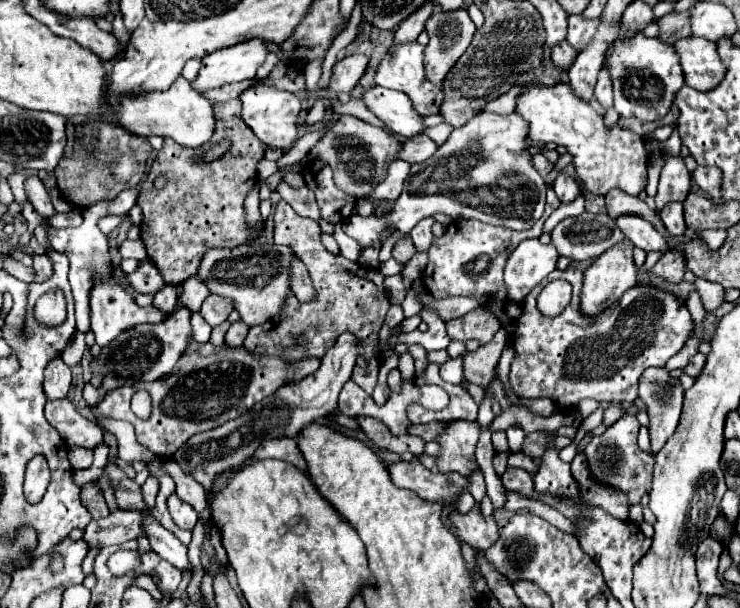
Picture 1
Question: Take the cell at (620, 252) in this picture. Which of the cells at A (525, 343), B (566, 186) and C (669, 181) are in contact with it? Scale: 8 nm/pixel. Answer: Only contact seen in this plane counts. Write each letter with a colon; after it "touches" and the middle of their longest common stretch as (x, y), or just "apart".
A: touches (604, 308)
B: apart
C: apart

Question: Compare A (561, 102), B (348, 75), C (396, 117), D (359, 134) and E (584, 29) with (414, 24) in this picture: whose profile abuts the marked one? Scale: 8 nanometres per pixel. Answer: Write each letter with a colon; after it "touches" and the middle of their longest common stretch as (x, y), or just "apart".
A: apart
B: apart
C: apart
D: apart
E: apart

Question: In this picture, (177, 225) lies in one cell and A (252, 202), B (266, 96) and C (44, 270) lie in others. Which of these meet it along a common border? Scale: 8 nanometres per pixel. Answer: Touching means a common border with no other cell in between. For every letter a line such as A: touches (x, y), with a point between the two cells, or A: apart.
A: touches (245, 211)
B: touches (249, 126)
C: apart

